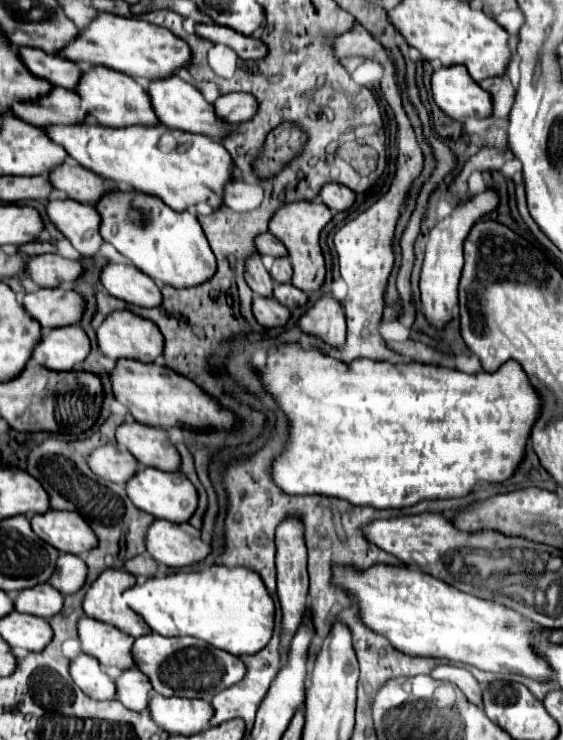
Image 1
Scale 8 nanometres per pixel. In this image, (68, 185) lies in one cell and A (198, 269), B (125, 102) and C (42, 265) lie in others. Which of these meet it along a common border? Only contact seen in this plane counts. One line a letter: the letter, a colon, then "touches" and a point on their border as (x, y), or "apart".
A: touches (101, 195)
B: apart
C: apart

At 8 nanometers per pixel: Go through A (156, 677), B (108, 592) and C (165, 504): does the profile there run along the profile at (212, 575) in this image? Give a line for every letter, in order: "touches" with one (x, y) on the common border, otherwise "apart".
A: touches (198, 639)
B: touches (132, 609)
C: apart

